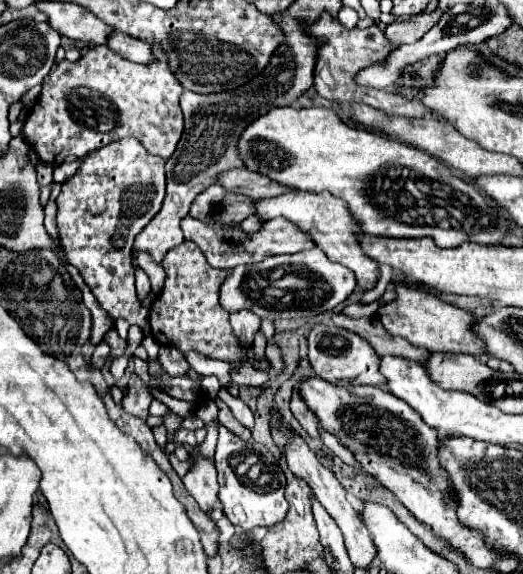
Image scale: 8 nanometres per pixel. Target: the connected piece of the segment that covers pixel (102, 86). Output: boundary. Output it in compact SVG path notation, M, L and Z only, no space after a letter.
M161 45L153 46L152 51L155 62L151 66L127 62L107 46L95 46L77 62L61 60L55 64L23 126L23 136L39 160L59 166L69 154L81 158L127 136L137 138L149 154L167 160L175 152L183 132L183 114L179 110L183 88L169 72Z

